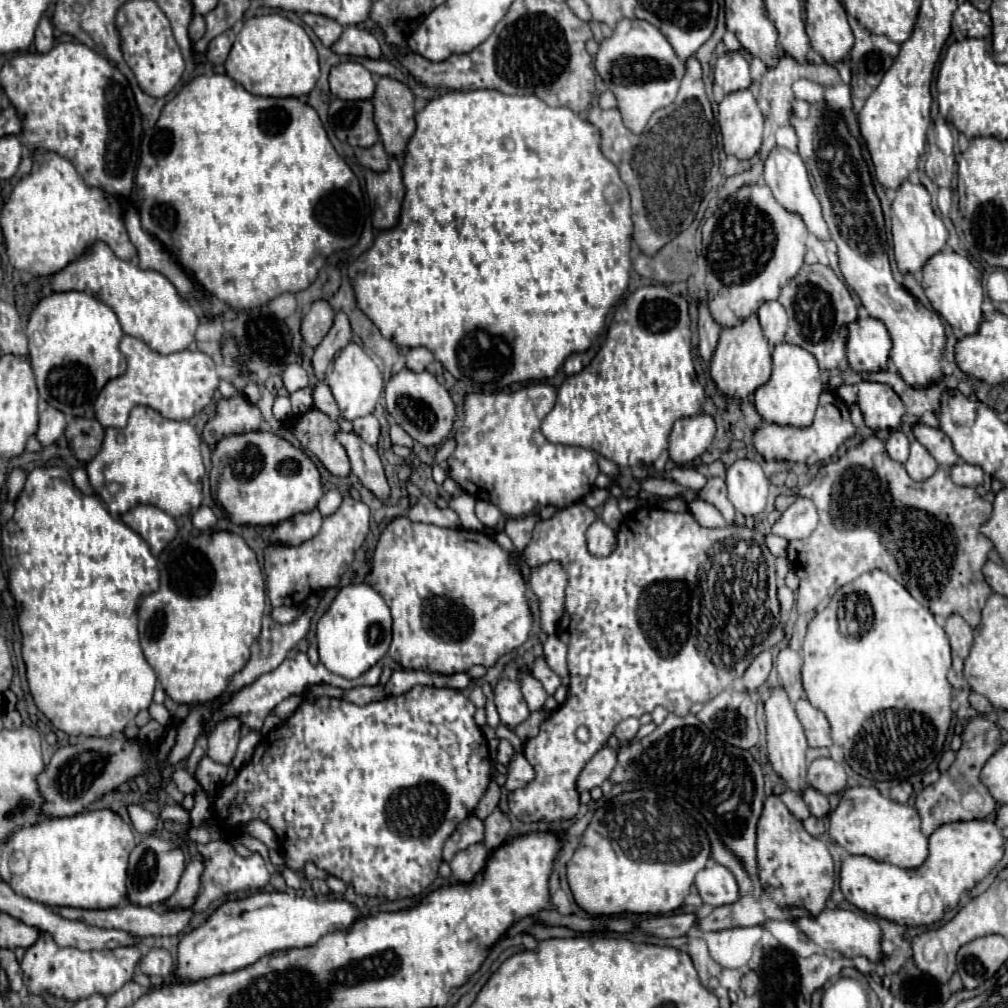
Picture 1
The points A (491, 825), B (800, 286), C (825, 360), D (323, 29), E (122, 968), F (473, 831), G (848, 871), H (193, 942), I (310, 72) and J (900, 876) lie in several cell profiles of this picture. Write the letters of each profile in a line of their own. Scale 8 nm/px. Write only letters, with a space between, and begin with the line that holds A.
A
B C
D
E
F
G J
H
I

